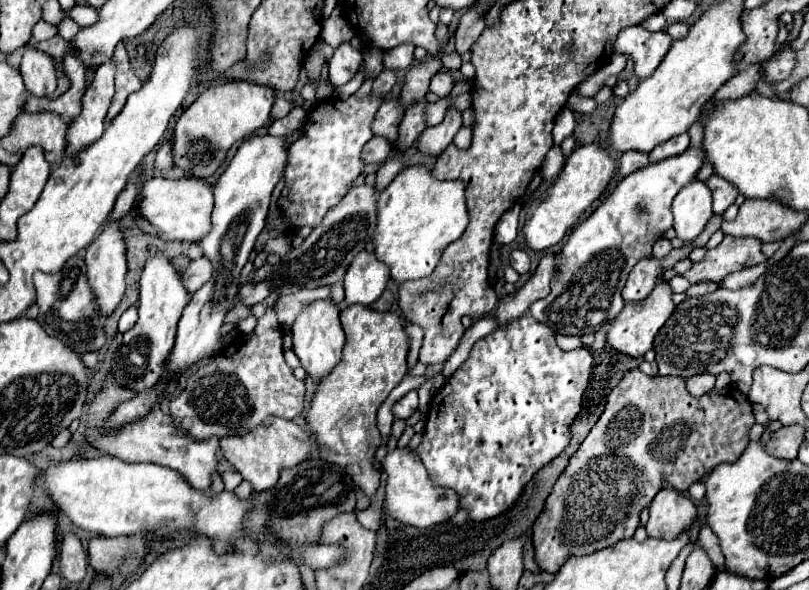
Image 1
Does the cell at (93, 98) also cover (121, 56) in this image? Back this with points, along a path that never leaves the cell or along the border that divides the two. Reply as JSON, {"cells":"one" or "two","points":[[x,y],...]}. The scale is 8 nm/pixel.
{"cells":"two","points":[[106,122],[106,117],[110,105],[112,104],[112,99],[115,95],[115,74],[117,71],[117,63],[113,58]]}

